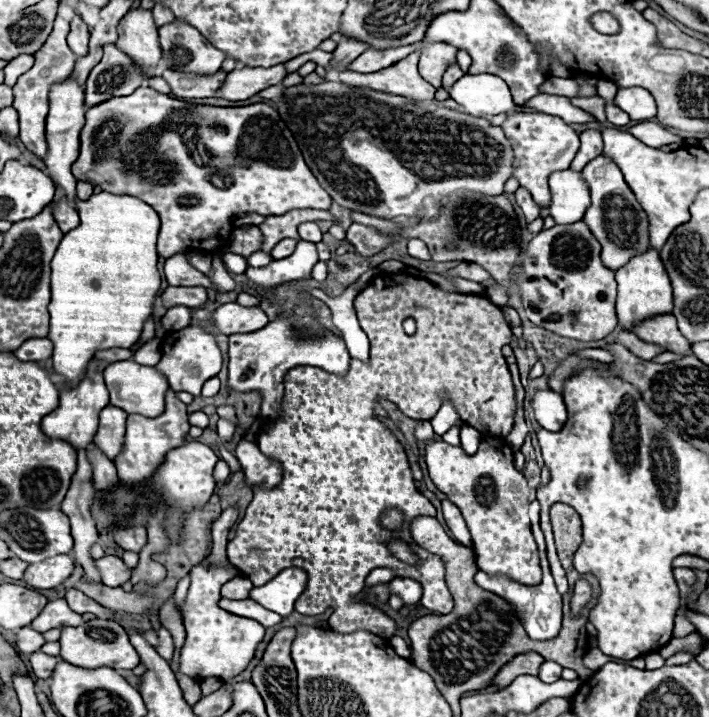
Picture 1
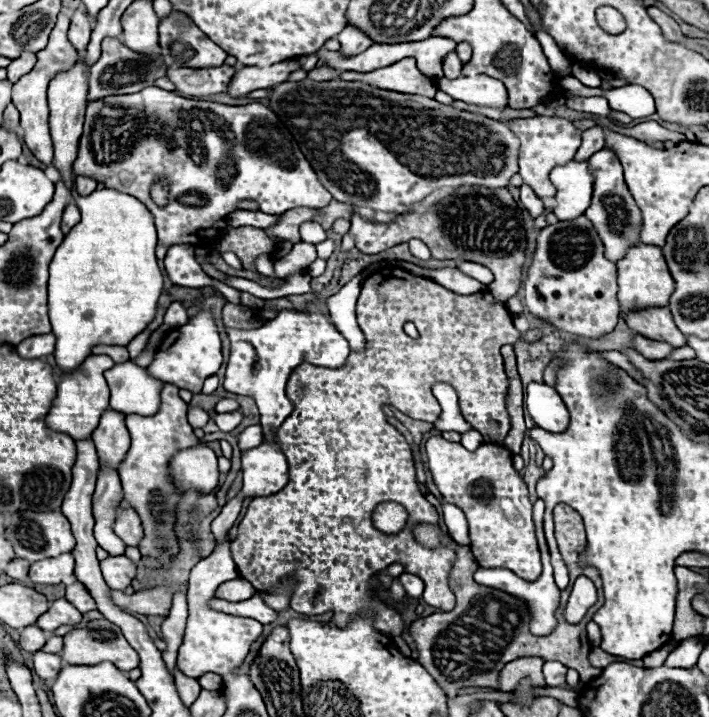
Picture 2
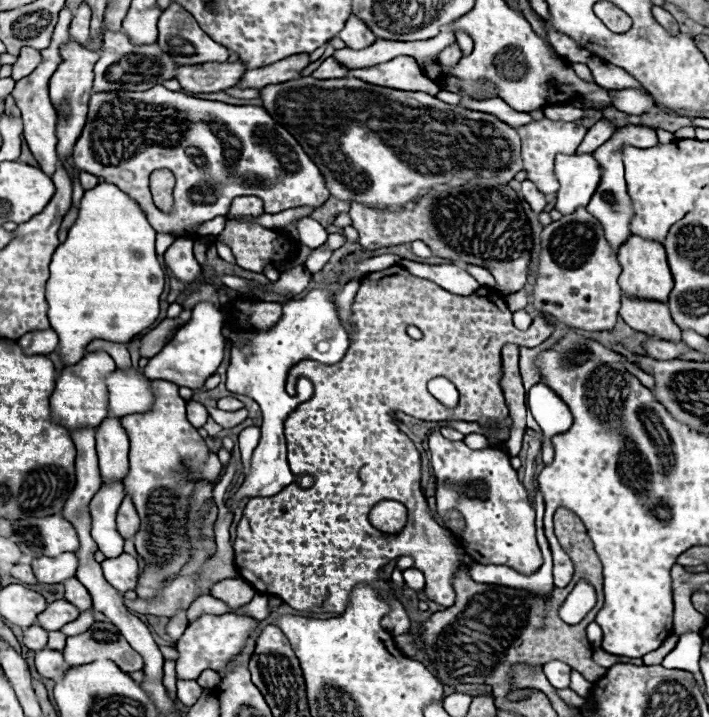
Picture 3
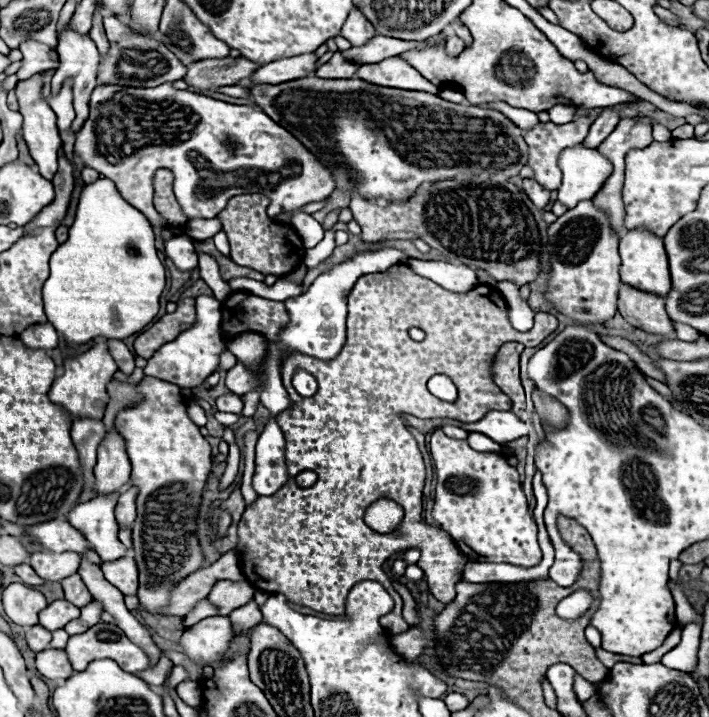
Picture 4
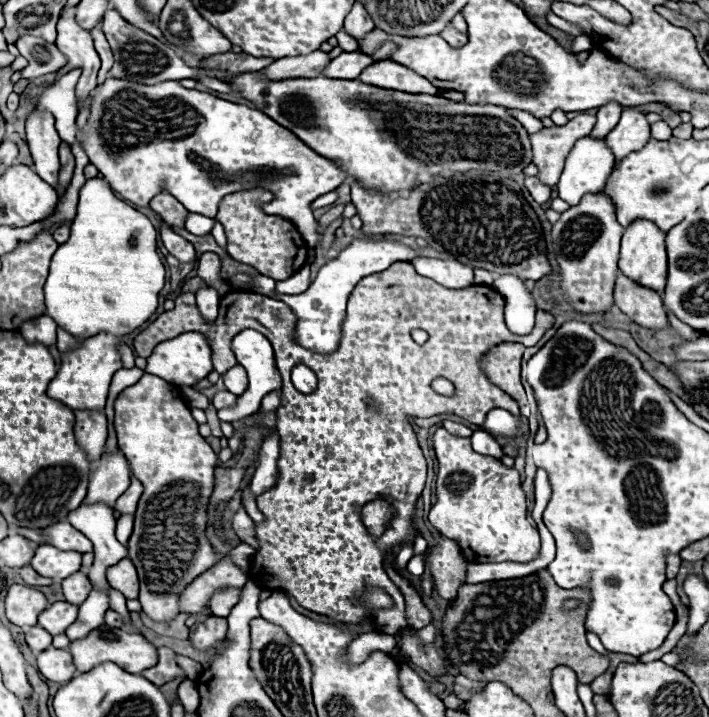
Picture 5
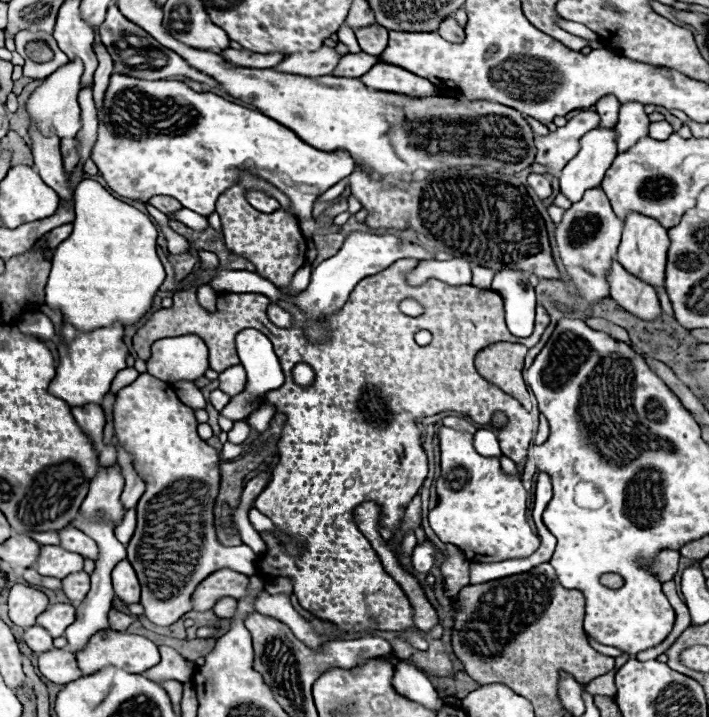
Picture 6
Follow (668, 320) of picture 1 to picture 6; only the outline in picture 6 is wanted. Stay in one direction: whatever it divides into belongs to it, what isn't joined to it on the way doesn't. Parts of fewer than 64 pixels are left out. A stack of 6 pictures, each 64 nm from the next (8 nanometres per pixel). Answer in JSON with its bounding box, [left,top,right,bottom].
[606,260,660,320]

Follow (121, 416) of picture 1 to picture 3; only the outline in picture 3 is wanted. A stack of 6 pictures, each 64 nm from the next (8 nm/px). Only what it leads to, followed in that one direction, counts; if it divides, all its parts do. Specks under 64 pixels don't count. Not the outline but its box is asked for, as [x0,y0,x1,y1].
[96,418,128,484]

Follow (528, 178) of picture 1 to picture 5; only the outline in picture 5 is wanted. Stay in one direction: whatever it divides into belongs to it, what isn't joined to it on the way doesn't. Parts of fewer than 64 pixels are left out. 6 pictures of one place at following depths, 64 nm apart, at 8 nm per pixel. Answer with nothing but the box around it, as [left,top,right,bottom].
[530,114,596,186]

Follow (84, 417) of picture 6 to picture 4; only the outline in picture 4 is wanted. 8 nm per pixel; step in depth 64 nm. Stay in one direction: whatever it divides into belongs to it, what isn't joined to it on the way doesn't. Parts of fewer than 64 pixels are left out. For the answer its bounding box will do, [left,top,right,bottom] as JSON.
[72,418,104,502]

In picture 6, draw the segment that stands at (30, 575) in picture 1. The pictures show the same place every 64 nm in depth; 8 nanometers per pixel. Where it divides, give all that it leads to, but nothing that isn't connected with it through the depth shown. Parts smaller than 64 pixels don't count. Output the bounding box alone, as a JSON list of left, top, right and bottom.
[36,546,84,578]

